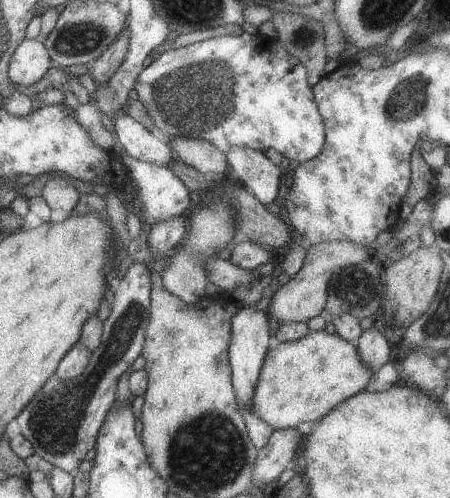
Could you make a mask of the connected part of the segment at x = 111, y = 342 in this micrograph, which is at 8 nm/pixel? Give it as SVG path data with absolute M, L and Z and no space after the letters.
M130 262L129 268L113 282L111 312L102 322L100 342L91 351L85 370L69 380L51 375L13 420L12 429L31 443L34 453L65 472L76 473L79 462L93 449L105 414L116 398L119 376L141 354L149 322L152 271L147 264Z

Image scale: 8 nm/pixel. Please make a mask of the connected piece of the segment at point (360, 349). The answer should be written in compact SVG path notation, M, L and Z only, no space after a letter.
M374 327L361 333L355 348L357 354L359 354L359 360L362 360L371 372L375 372L379 368L389 370L387 360L389 360L389 354L391 354L391 346Z

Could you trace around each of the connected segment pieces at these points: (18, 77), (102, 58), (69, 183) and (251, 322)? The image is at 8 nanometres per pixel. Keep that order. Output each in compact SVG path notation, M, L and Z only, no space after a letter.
M23 39L11 54L7 78L13 85L31 86L39 82L45 76L45 72L53 66L55 65L40 39Z
M127 26L117 34L117 38L101 52L99 58L90 63L87 67L87 74L95 80L95 84L107 84L107 80L121 66L127 48L129 48L129 38L127 38Z
M56 175L45 182L40 197L51 210L59 209L68 214L77 204L80 193L72 180Z
M239 306L237 312L231 317L230 338L228 346L228 360L231 368L231 384L233 394L239 406L249 411L253 388L257 384L259 370L263 364L263 358L269 350L269 336L273 332L273 326L267 318L267 310L256 309L255 307Z

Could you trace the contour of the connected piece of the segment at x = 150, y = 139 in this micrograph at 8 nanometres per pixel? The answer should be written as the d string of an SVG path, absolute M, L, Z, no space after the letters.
M127 114L115 118L112 130L116 142L133 159L163 166L173 160L168 143L155 138L147 128Z

